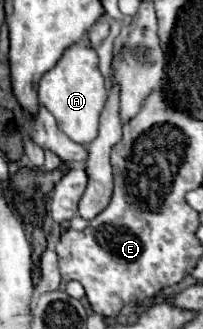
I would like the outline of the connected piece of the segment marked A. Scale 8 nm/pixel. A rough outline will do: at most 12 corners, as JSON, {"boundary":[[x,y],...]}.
{"boundary":[[77,42],[39,82],[77,144],[97,136],[107,90],[93,46]]}

